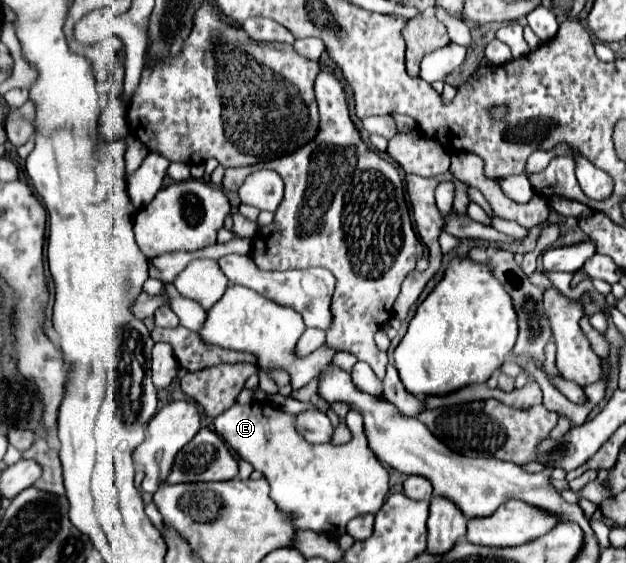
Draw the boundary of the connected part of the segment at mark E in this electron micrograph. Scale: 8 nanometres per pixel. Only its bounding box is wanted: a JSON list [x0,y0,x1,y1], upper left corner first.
[214,401,388,537]

